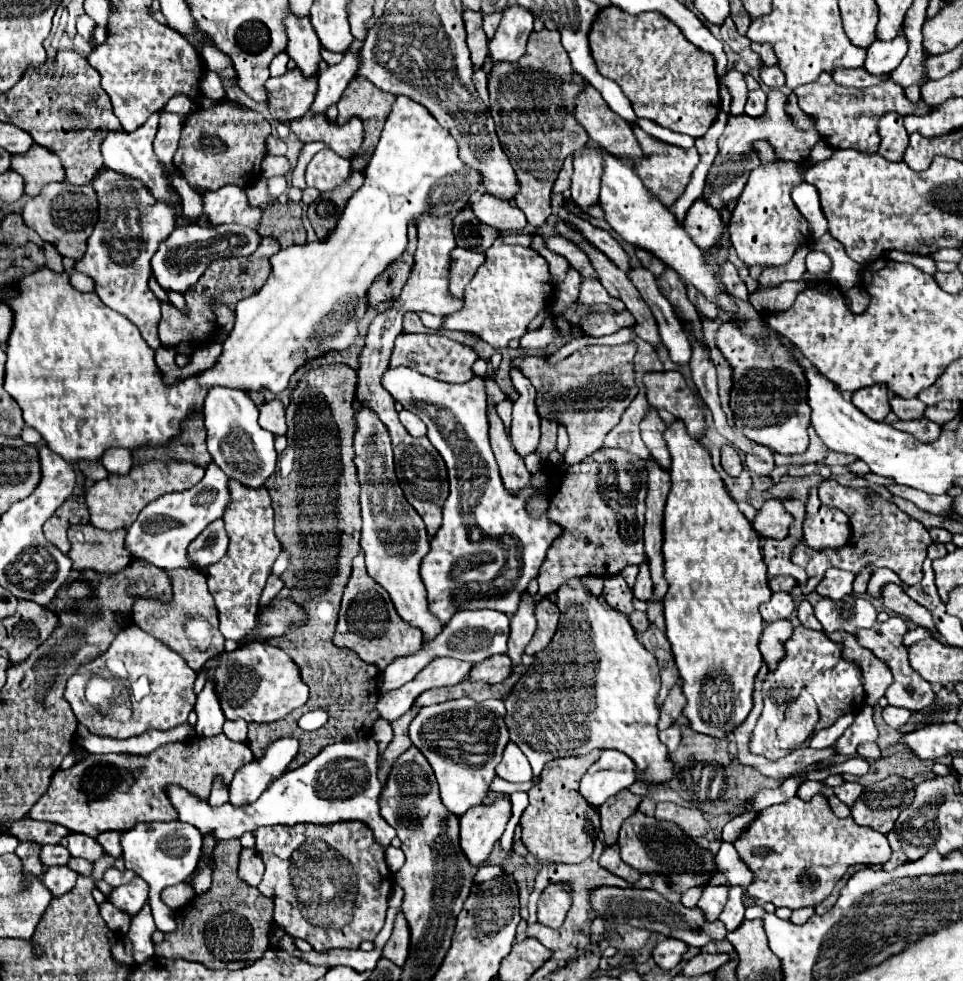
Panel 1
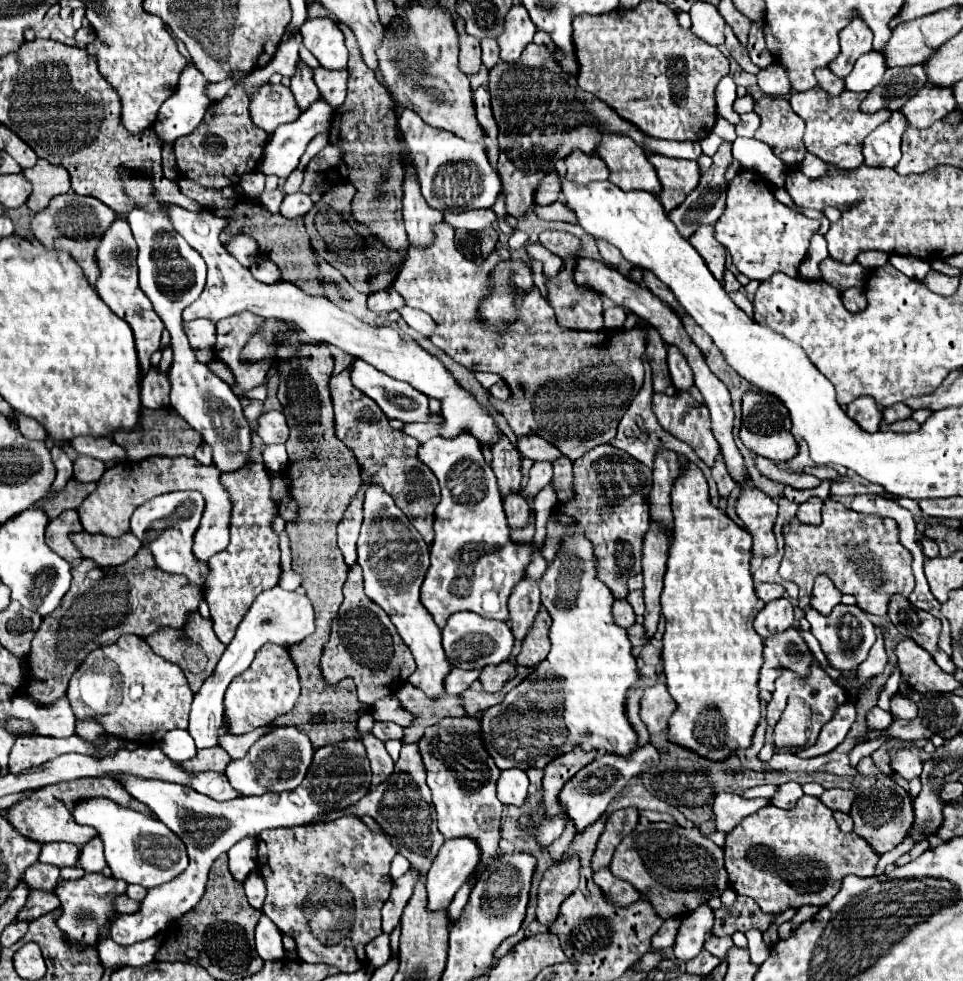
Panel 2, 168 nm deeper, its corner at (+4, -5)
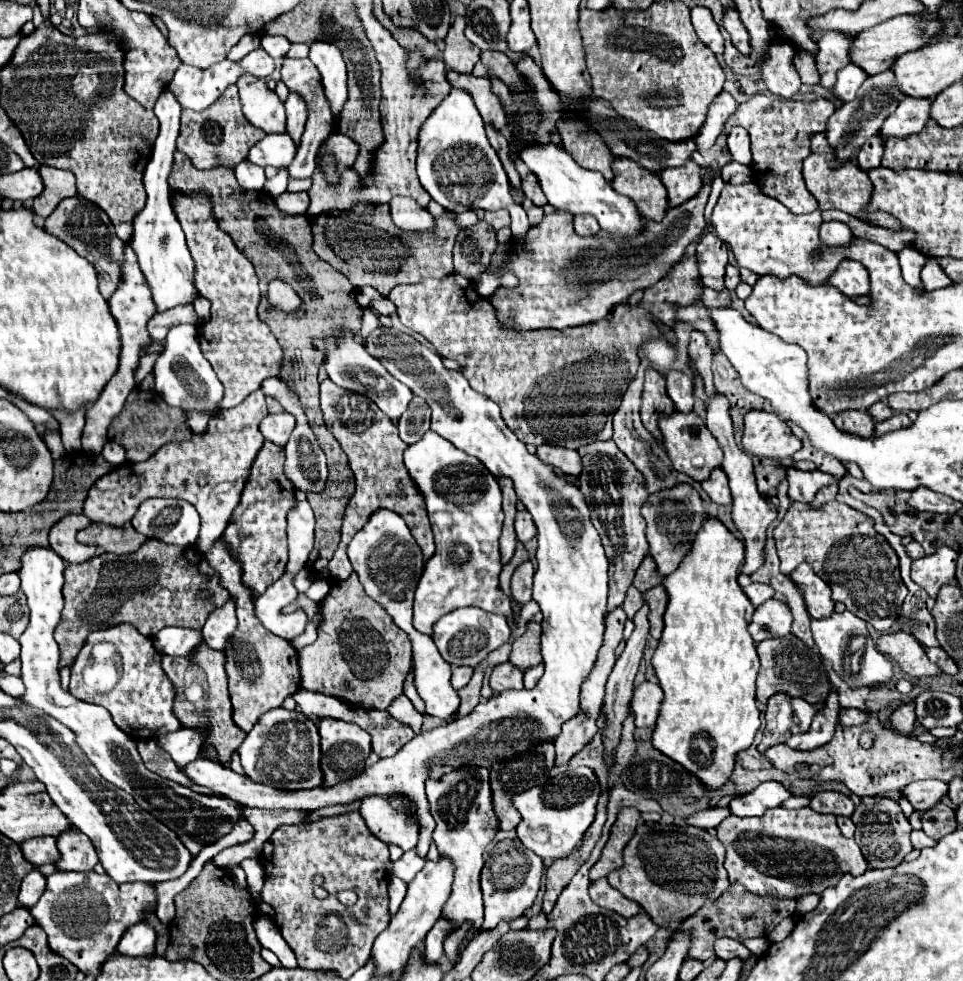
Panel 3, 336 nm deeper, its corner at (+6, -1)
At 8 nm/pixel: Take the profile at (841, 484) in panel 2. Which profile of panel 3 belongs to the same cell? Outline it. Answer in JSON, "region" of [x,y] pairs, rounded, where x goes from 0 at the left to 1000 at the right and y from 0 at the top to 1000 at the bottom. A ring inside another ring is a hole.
{"region":[[[817,477],[817,491],[819,491],[819,508],[826,512],[842,512],[853,495],[867,493],[869,487],[855,483],[850,479],[834,481],[828,477]]]}

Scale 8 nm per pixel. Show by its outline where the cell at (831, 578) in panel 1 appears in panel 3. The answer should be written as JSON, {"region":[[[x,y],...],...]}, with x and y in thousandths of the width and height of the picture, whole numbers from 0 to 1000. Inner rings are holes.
{"region":[[[838,573],[828,577],[821,585],[821,591],[830,599],[836,612],[836,620],[842,630],[855,630],[865,626],[865,612],[863,612],[863,599],[842,581]]]}

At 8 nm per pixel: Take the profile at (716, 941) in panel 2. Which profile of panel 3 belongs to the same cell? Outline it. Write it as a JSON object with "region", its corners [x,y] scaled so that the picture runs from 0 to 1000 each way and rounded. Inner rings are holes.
{"region":[[[747,956],[745,960],[742,960],[742,970],[745,970],[745,977],[749,977],[749,979],[759,979],[759,977],[767,977],[767,979],[776,979],[778,977],[778,968],[769,962],[769,960],[765,960],[765,958],[759,958],[759,956]]]}

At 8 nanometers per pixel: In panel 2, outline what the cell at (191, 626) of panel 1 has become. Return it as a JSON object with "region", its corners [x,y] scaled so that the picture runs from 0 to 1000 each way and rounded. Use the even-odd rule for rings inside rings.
{"region":[[[207,622],[196,624],[192,638],[188,638],[188,640],[169,638],[169,640],[161,642],[157,648],[153,648],[151,654],[159,661],[161,667],[167,667],[175,675],[184,675],[190,681],[200,705],[205,705],[209,701],[209,695],[223,683],[223,679],[225,679],[225,675],[234,663],[234,656],[227,654],[227,650],[221,644],[219,630],[211,630],[207,626]]]}

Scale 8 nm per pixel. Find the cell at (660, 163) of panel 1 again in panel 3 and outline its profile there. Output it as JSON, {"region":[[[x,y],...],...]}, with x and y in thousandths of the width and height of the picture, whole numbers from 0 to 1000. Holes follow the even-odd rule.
{"region":[[[720,163],[713,165],[713,169],[705,169],[701,173],[688,173],[686,183],[695,198],[695,210],[699,212],[724,200],[730,190],[728,171]]]}

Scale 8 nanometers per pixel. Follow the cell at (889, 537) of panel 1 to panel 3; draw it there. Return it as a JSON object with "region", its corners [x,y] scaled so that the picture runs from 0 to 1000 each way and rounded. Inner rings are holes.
{"region":[[[869,510],[850,518],[823,512],[803,540],[813,585],[819,585],[830,573],[840,573],[850,589],[865,601],[865,614],[875,614],[884,626],[898,632],[911,644],[927,638],[942,608],[934,585],[934,571],[921,550],[907,540],[907,530]]]}

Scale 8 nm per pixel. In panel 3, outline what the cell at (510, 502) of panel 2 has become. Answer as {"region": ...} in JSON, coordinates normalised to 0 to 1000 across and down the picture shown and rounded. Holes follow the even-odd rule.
{"region":[[[547,520],[537,522],[535,540],[537,540],[537,548],[539,548],[539,552],[543,552],[543,555],[547,555],[551,548],[556,548],[558,540],[556,540],[556,534],[551,532],[551,524],[547,524]]]}

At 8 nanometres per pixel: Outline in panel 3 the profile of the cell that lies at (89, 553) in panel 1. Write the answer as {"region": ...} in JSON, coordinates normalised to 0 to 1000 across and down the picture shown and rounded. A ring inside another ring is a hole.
{"region":[[[97,532],[94,536],[90,536],[88,540],[84,540],[80,544],[80,550],[86,552],[86,555],[103,557],[109,563],[119,563],[119,565],[140,563],[148,557],[148,552],[153,552],[153,548],[148,544],[144,544],[136,536],[136,532],[132,532],[126,538],[111,536],[111,534],[105,534],[105,532]]]}

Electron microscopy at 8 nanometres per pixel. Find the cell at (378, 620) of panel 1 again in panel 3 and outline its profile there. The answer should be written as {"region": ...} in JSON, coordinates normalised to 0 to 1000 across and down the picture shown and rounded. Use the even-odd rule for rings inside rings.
{"region":[[[369,583],[360,591],[344,597],[344,603],[333,614],[333,628],[335,632],[331,636],[329,652],[310,663],[313,701],[354,712],[373,722],[402,724],[404,718],[418,707],[418,691],[427,681],[427,654],[423,646],[418,646],[418,642],[406,634],[406,628],[402,622],[398,622],[398,618],[379,606]]]}

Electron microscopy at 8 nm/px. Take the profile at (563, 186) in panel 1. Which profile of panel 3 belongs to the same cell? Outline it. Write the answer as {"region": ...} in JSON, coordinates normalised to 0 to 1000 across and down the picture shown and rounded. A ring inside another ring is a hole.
{"region":[[[547,175],[547,177],[543,179],[543,198],[545,198],[556,210],[566,210],[566,208],[568,208],[568,202],[564,202],[564,196],[560,194],[558,181],[556,181],[551,175]]]}

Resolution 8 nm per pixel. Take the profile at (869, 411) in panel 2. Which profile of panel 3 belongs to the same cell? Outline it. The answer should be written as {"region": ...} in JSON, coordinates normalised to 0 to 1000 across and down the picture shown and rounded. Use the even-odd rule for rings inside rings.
{"region":[[[880,418],[875,422],[869,422],[865,426],[865,432],[871,438],[875,438],[880,442],[888,442],[892,446],[904,446],[907,444],[907,434],[909,434],[909,430],[902,422],[890,420],[890,418],[886,418],[886,420]]]}

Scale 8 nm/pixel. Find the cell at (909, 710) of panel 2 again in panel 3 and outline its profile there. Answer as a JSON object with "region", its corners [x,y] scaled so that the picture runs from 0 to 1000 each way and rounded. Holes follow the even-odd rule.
{"region":[[[936,718],[925,728],[925,740],[929,742],[927,746],[931,746],[931,748],[948,750],[948,742],[950,742],[950,718]]]}

